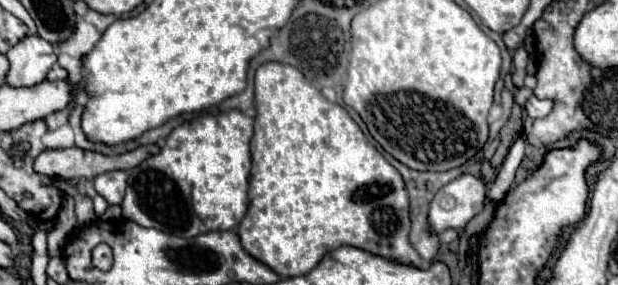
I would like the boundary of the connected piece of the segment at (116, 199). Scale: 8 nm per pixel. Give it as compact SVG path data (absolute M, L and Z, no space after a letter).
M109 171L103 175L97 175L93 179L95 189L99 195L103 195L109 205L119 205L125 193L125 185L127 185L127 173L125 171Z

